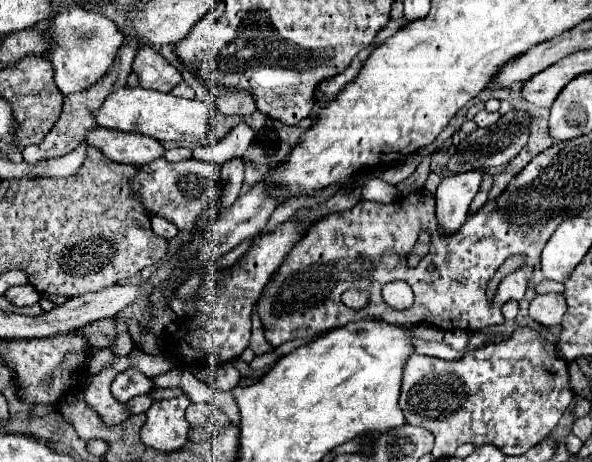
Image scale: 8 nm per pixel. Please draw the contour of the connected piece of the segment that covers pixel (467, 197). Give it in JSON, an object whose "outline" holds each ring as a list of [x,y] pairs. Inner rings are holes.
{"outline":[[[470,170],[468,174],[454,174],[440,182],[436,190],[436,216],[438,224],[450,234],[464,224],[468,206],[476,196],[484,170]]]}

